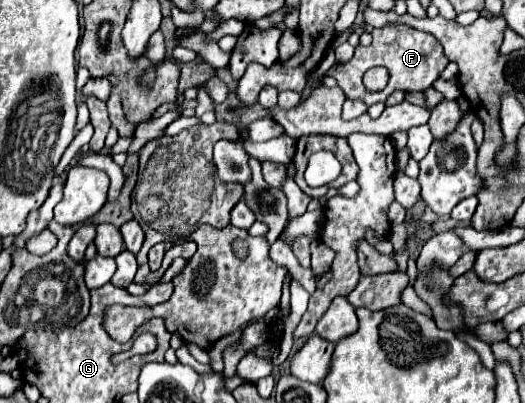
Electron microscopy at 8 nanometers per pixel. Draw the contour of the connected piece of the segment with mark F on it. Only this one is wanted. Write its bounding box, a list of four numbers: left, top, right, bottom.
[325,24,447,106]

